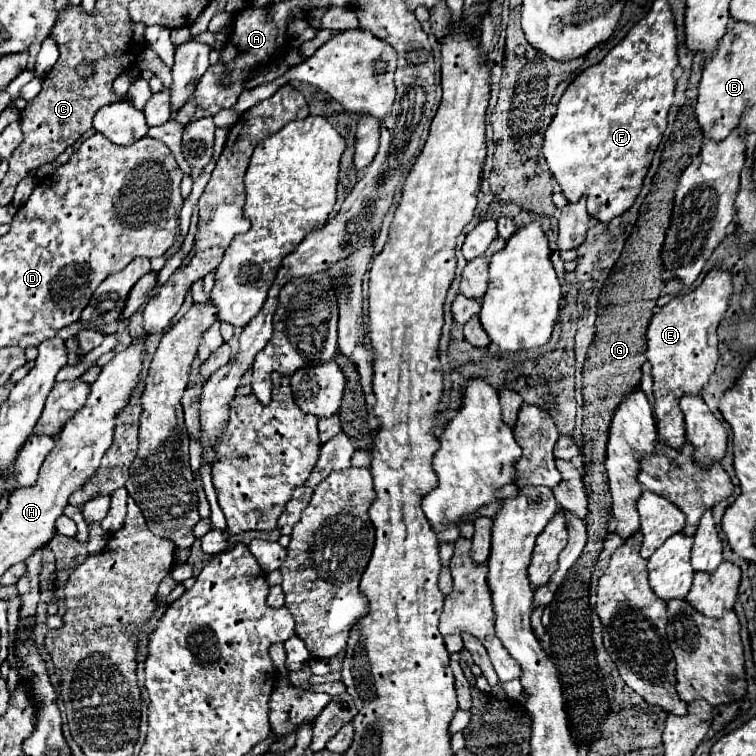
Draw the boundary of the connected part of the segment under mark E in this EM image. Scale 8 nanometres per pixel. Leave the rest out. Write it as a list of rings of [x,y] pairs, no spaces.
[[[714,267],[706,273],[704,281],[690,291],[688,295],[676,297],[670,303],[666,303],[658,313],[652,317],[648,325],[648,361],[652,363],[652,377],[654,377],[654,419],[658,427],[658,435],[668,441],[674,449],[680,449],[680,445],[686,439],[686,425],[684,425],[684,413],[680,409],[680,397],[684,393],[698,395],[700,389],[708,383],[710,375],[714,373],[716,361],[718,361],[718,337],[716,329],[722,321],[728,301],[732,297],[732,275],[726,269]]]

